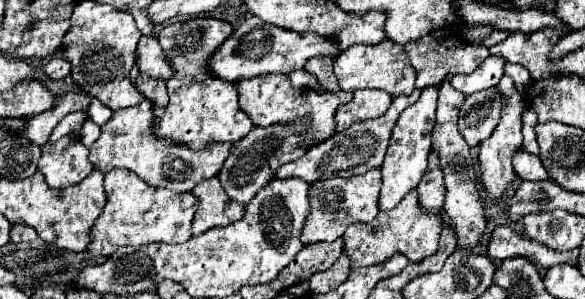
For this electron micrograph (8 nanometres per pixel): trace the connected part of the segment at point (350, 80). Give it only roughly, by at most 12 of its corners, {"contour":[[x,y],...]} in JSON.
{"contour":[[385,38],[335,58],[341,90],[411,94],[415,70]]}

